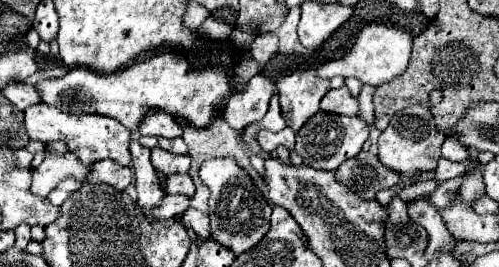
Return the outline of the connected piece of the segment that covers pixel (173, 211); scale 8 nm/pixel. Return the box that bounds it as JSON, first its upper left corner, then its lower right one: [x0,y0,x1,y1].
[154,195,192,219]

